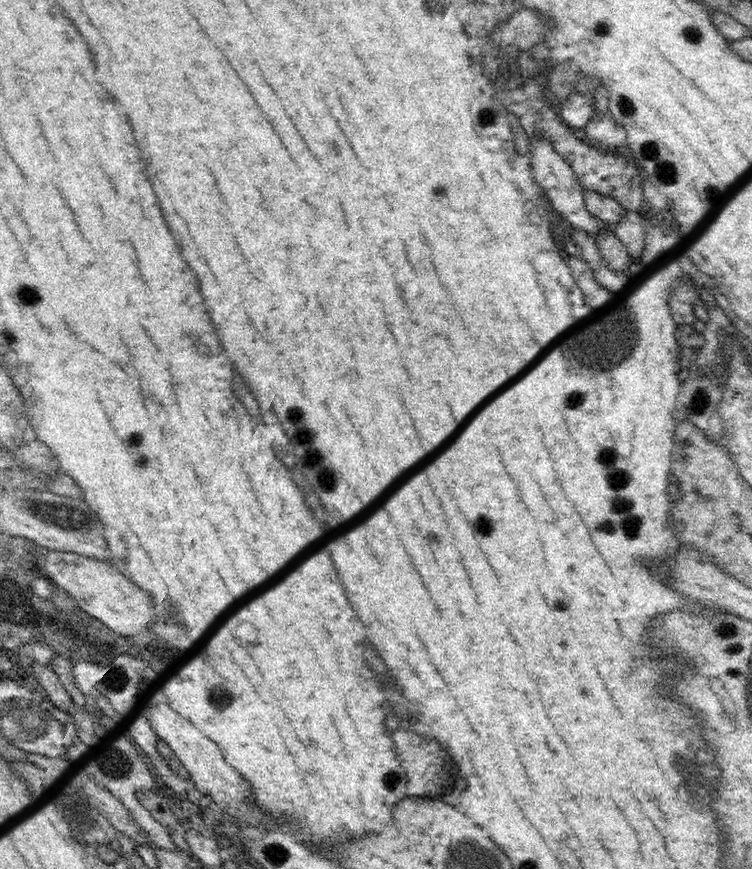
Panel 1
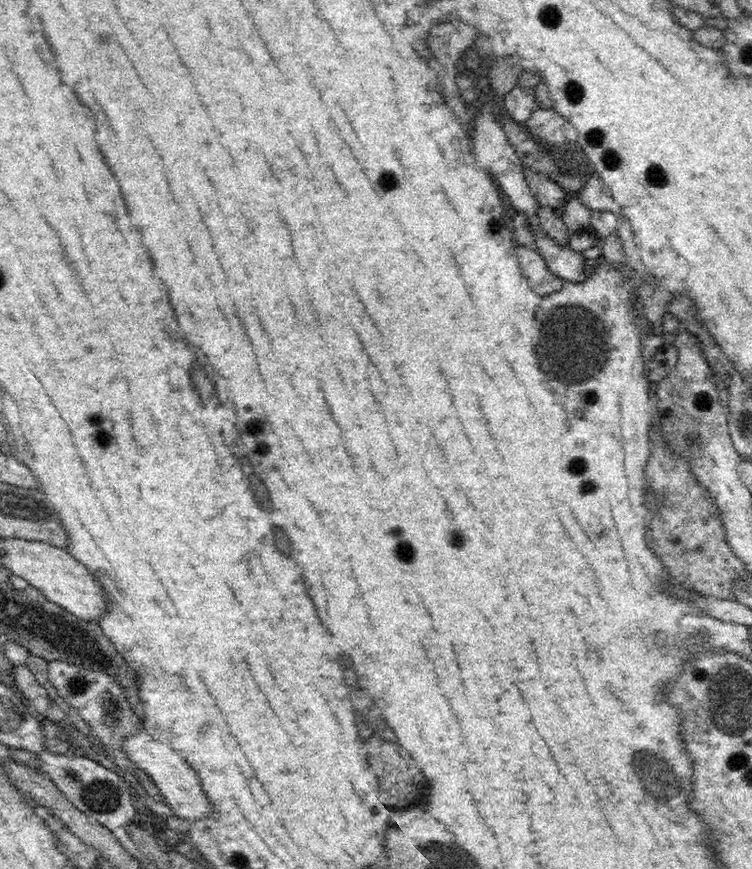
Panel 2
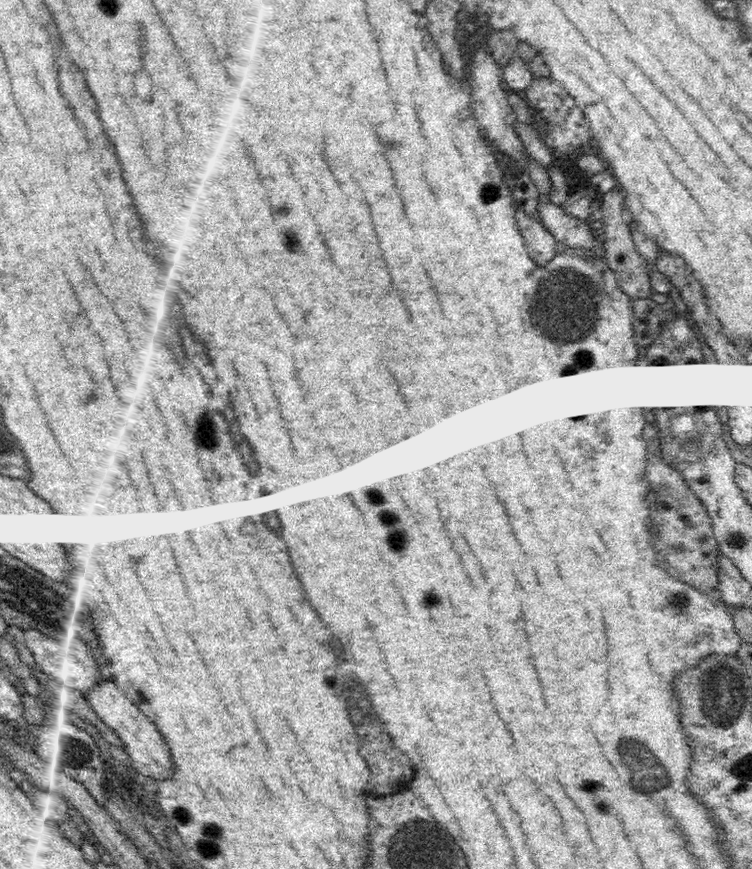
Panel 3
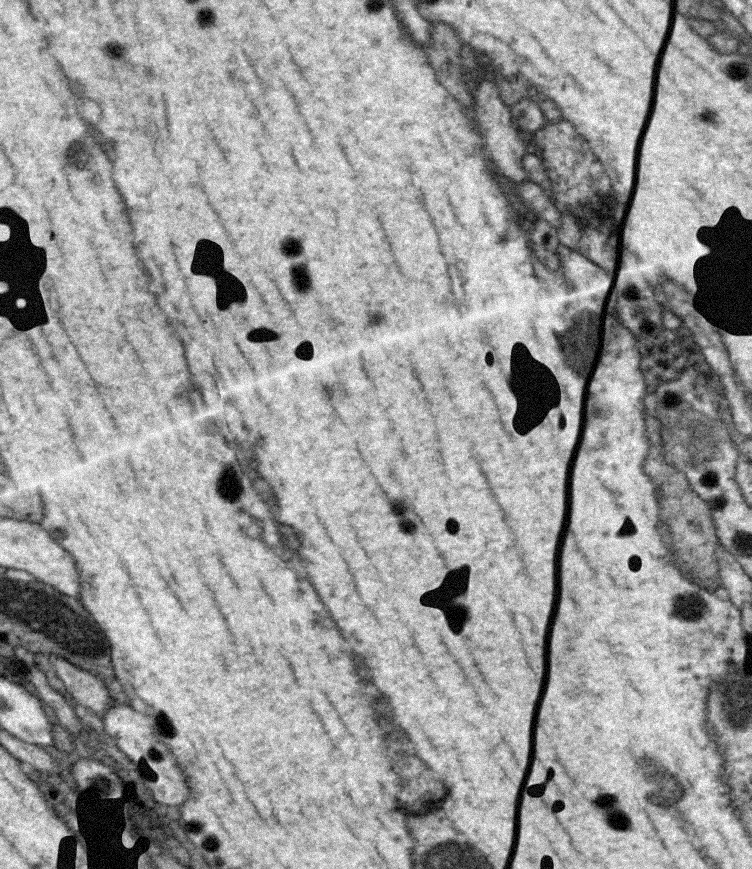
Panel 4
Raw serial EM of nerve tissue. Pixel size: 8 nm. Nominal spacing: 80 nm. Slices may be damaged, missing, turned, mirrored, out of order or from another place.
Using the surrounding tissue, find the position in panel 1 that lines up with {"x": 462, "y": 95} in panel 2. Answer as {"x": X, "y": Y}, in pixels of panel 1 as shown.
{"x": 513, "y": 106}

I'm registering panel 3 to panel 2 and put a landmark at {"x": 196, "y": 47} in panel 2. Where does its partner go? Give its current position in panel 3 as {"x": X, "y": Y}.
{"x": 200, "y": 18}

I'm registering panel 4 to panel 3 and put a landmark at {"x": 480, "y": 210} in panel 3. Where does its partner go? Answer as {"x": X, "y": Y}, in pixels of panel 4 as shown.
{"x": 495, "y": 251}

